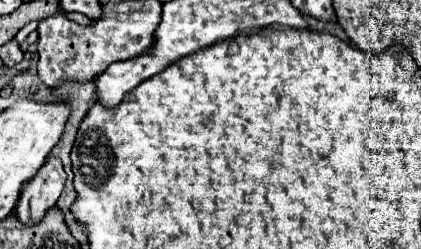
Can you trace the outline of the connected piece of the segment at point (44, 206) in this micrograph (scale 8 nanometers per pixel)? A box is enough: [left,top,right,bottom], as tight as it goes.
[17,157,65,225]

